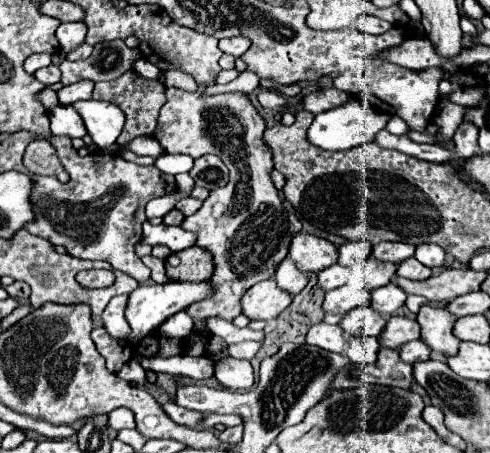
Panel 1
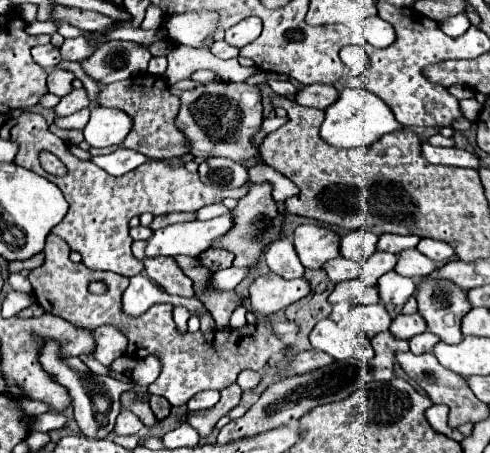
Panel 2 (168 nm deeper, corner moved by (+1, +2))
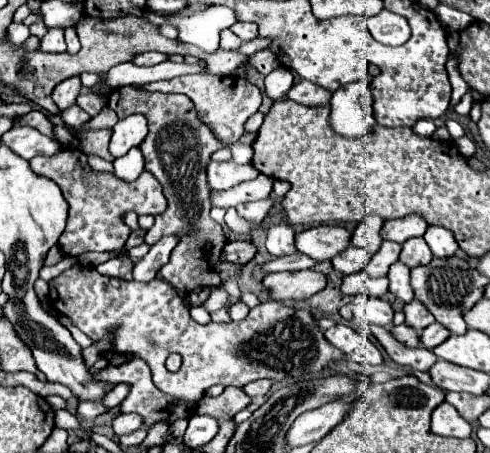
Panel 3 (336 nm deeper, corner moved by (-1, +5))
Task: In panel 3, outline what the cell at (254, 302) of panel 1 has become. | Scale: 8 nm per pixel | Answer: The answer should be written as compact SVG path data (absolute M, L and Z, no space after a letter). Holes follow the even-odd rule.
M312 269L294 273L282 271L266 275L262 285L268 291L268 297L274 301L286 301L286 299L296 301L296 299L308 299L314 293L322 291L322 287L326 285L326 277Z

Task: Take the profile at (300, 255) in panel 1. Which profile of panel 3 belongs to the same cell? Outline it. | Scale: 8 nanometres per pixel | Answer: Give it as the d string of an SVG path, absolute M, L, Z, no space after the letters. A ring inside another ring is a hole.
M318 225L296 235L296 249L314 261L328 261L350 245L350 231L342 225Z

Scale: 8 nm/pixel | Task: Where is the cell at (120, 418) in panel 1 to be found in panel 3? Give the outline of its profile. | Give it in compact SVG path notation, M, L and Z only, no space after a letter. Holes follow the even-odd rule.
M122 413L122 415L118 415L118 417L114 419L114 423L112 423L114 433L116 433L118 437L136 431L136 429L140 429L142 425L144 425L144 419L142 419L138 413Z

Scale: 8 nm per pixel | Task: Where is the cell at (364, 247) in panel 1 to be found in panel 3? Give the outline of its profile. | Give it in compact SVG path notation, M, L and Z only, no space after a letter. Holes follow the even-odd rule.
M368 215L368 217L356 227L356 231L352 233L350 243L352 243L354 247L366 249L370 255L376 253L378 247L380 247L380 243L382 243L382 239L380 239L380 229L382 229L382 225L384 225L384 221L382 221L380 215Z

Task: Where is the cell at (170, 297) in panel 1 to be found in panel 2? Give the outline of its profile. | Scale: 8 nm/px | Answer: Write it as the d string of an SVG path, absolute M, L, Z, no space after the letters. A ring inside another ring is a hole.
M230 266L230 268L224 268L224 270L214 272L214 276L212 276L212 286L218 288L218 290L232 290L232 288L236 288L248 274L250 274L250 268Z

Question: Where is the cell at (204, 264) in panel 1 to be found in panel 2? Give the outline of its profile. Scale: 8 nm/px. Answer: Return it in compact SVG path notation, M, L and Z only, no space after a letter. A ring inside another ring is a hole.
M208 248L204 254L200 254L200 262L212 272L216 272L222 268L230 268L234 262L234 256L224 248Z

